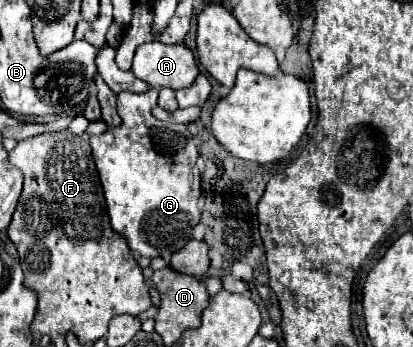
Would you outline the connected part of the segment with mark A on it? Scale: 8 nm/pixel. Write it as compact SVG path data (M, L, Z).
M150 41L150 43L144 43L136 49L132 73L152 87L184 89L184 87L190 87L190 83L198 77L198 61L196 61L194 53L184 43L166 45L160 41Z

